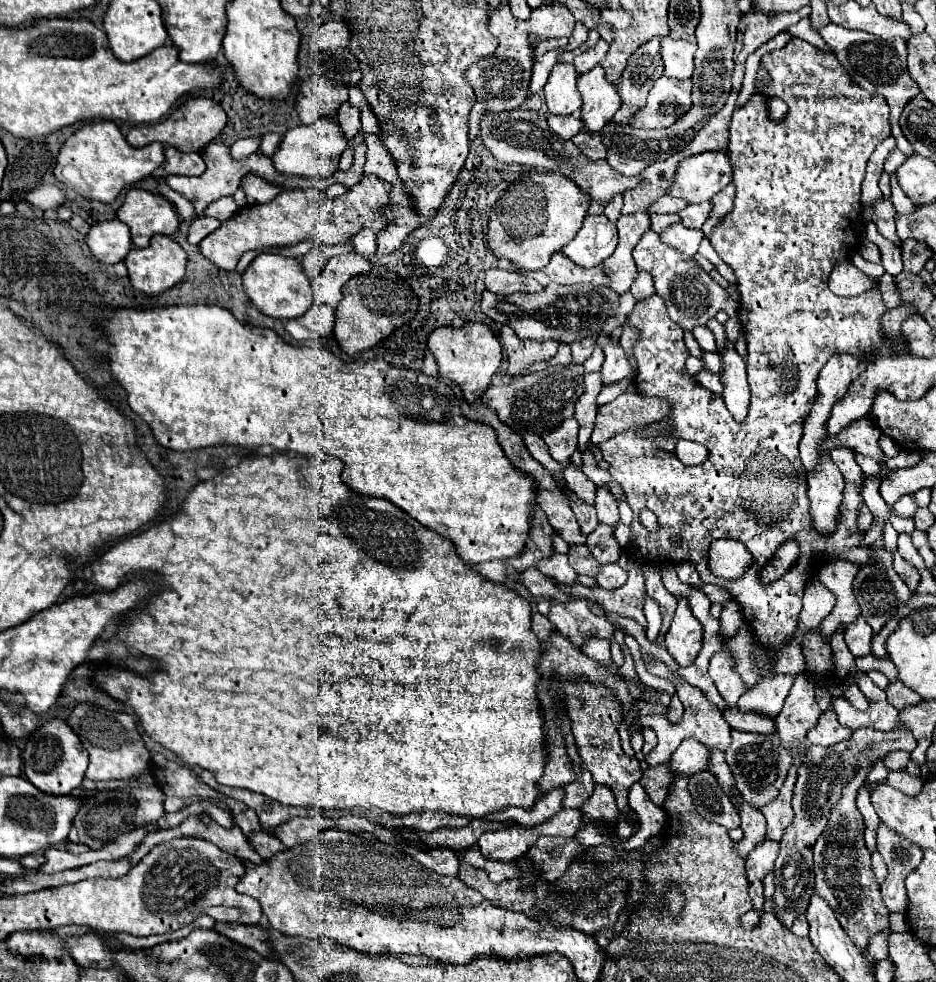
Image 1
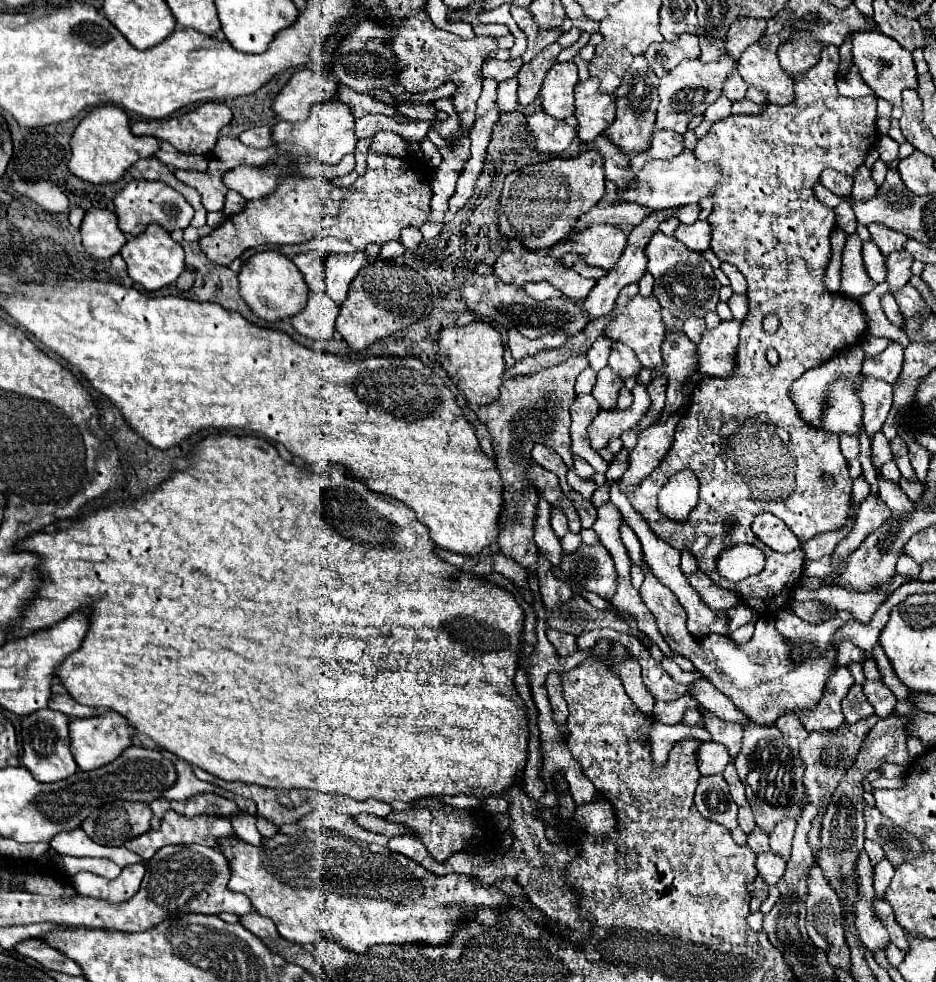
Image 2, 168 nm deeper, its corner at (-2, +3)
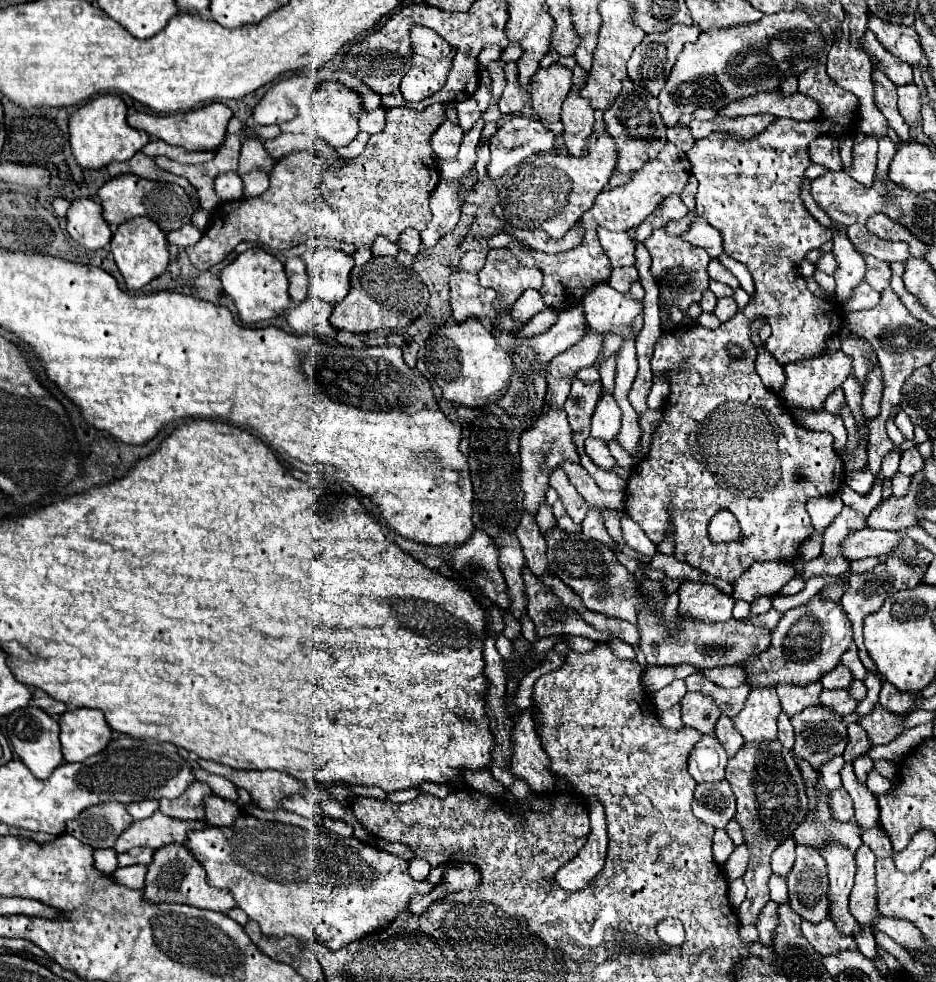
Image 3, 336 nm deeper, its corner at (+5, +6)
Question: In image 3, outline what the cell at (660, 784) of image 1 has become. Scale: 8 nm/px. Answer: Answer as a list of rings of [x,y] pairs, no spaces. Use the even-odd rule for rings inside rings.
[[[674,680],[672,684],[668,684],[666,688],[662,688],[654,694],[654,704],[658,710],[666,710],[666,708],[672,708],[674,704],[678,704],[684,694],[686,694],[684,680]]]

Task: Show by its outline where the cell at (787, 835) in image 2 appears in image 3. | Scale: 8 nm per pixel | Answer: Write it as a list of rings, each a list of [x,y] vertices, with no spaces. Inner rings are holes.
[[[786,838],[774,852],[772,852],[772,870],[780,876],[786,876],[796,860],[796,842],[792,838]]]

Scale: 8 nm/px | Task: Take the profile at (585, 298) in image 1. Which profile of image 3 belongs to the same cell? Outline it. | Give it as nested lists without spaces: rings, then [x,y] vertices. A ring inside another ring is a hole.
[[[454,272],[450,276],[452,290],[452,316],[456,322],[464,322],[466,318],[490,318],[494,326],[502,332],[506,328],[520,330],[524,324],[512,320],[512,308],[498,308],[498,294],[492,288],[482,288],[476,274],[470,272]],[[496,316],[502,316],[496,320]]]

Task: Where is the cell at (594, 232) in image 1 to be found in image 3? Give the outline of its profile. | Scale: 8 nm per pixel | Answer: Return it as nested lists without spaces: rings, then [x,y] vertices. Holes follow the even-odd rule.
[[[598,228],[600,244],[610,258],[612,268],[632,266],[634,264],[634,240],[628,232],[610,232],[606,228]]]

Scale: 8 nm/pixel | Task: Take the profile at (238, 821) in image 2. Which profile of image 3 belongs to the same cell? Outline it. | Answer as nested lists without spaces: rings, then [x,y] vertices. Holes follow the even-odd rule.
[[[208,796],[206,798],[206,822],[212,826],[232,826],[234,820],[238,818],[240,808],[236,802],[218,798],[218,796]]]

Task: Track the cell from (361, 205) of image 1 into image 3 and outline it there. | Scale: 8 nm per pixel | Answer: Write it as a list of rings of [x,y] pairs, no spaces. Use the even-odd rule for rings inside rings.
[[[434,104],[424,108],[422,112],[414,108],[388,108],[386,110],[386,126],[382,132],[370,136],[364,152],[354,160],[336,162],[322,160],[310,152],[298,152],[282,158],[270,172],[270,188],[256,198],[240,198],[234,202],[224,202],[210,218],[210,226],[202,232],[202,238],[186,248],[191,263],[200,270],[208,270],[211,266],[222,262],[228,252],[232,252],[240,242],[262,242],[272,250],[284,250],[298,246],[310,238],[324,236],[340,242],[360,246],[372,246],[376,236],[386,236],[396,242],[398,236],[406,228],[424,230],[430,222],[428,198],[438,184],[438,168],[434,152],[428,144],[432,132],[446,120],[444,104]]]

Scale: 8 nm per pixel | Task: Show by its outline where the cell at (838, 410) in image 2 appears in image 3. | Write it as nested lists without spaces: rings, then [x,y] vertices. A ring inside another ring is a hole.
[[[834,350],[834,352],[826,352],[812,360],[800,360],[800,362],[786,364],[784,372],[786,372],[786,384],[780,392],[780,398],[786,402],[786,406],[792,410],[820,412],[824,410],[826,398],[836,388],[840,388],[846,382],[846,378],[852,374],[852,358],[844,354],[842,350]]]

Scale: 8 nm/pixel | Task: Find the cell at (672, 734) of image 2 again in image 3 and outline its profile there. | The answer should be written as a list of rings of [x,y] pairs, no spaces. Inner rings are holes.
[[[676,704],[674,708],[670,708],[670,710],[664,710],[664,712],[662,712],[662,726],[664,726],[664,728],[668,728],[668,730],[672,730],[672,732],[676,732],[676,730],[680,730],[680,728],[684,728],[684,726],[686,726],[686,724],[682,724],[680,704]]]

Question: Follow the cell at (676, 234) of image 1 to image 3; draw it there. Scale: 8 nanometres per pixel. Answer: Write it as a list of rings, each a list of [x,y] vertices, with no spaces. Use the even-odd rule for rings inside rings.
[[[700,216],[694,218],[694,224],[690,224],[690,228],[686,232],[682,232],[682,236],[686,242],[700,246],[708,252],[710,258],[718,258],[724,250],[722,250],[722,238],[718,234],[716,228],[712,228],[706,220],[702,220]]]

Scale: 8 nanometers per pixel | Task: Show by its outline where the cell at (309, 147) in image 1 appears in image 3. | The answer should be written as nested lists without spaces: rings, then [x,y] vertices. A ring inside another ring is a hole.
[[[322,82],[312,94],[312,132],[330,148],[348,146],[358,134],[360,96],[342,82]]]

